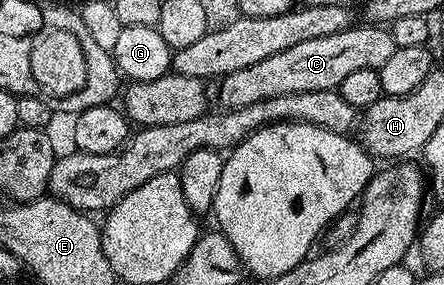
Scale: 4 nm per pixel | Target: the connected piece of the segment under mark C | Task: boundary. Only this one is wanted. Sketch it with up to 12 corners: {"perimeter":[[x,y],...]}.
{"perimeter":[[351,25],[219,80],[221,108],[336,89],[396,51],[384,25]]}

